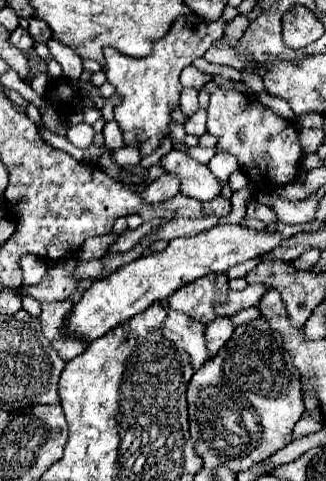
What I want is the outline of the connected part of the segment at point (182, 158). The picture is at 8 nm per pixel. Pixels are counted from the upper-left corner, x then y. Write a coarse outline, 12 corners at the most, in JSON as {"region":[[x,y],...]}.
{"region":[[182,150],[161,159],[181,193],[209,201],[222,186],[209,167]]}

